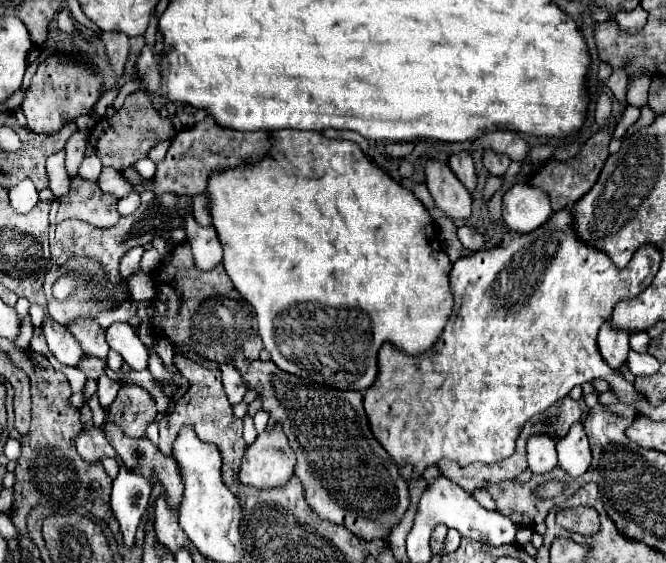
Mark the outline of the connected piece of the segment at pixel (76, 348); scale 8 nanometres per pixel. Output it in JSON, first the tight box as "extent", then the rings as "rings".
{"extent":[43,320,85,366],"rings":[[[45,320],[43,322],[43,334],[47,338],[47,346],[49,352],[65,366],[75,366],[85,352],[81,350],[81,346],[77,344],[77,340],[69,334],[69,330],[61,324],[55,324],[53,320]]]}

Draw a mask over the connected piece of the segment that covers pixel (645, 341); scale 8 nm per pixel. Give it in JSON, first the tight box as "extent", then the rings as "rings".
{"extent":[631,332,649,352],"rings":[[[637,332],[637,334],[631,334],[631,348],[635,352],[645,352],[647,346],[649,346],[649,334],[647,332]]]}

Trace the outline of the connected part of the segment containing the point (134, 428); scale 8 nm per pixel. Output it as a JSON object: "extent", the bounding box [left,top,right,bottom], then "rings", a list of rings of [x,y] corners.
{"extent":[105,384,157,438],"rings":[[[123,384],[113,404],[105,410],[105,422],[113,422],[131,438],[143,438],[145,426],[157,416],[153,398],[137,384]]]}

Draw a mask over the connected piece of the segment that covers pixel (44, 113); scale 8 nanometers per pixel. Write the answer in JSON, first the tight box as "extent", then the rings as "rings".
{"extent":[21,56,103,134],"rings":[[[51,56],[43,60],[31,80],[31,86],[25,94],[25,100],[21,104],[29,130],[37,134],[55,134],[59,132],[67,122],[75,120],[81,114],[89,114],[95,102],[99,100],[99,94],[103,90],[101,78],[97,78],[91,68],[79,60],[67,60]]]}

